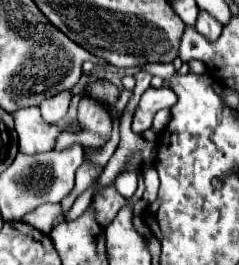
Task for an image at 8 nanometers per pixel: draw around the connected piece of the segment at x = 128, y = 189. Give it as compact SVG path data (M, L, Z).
M122 172L118 176L118 180L114 182L114 186L118 188L118 192L126 198L130 198L136 192L136 174L134 172Z

